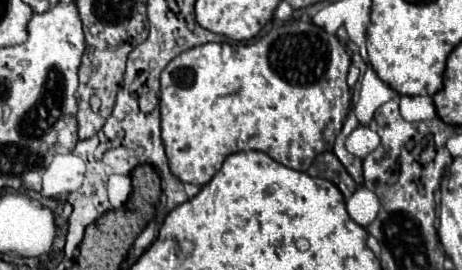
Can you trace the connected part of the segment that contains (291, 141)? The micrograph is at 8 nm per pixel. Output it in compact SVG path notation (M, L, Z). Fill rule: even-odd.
M302 20L278 24L250 44L202 44L182 52L170 60L160 76L162 140L172 174L182 182L204 186L224 158L240 150L260 150L292 170L306 172L318 154L332 150L334 138L348 116L348 66L350 56L340 40Z

